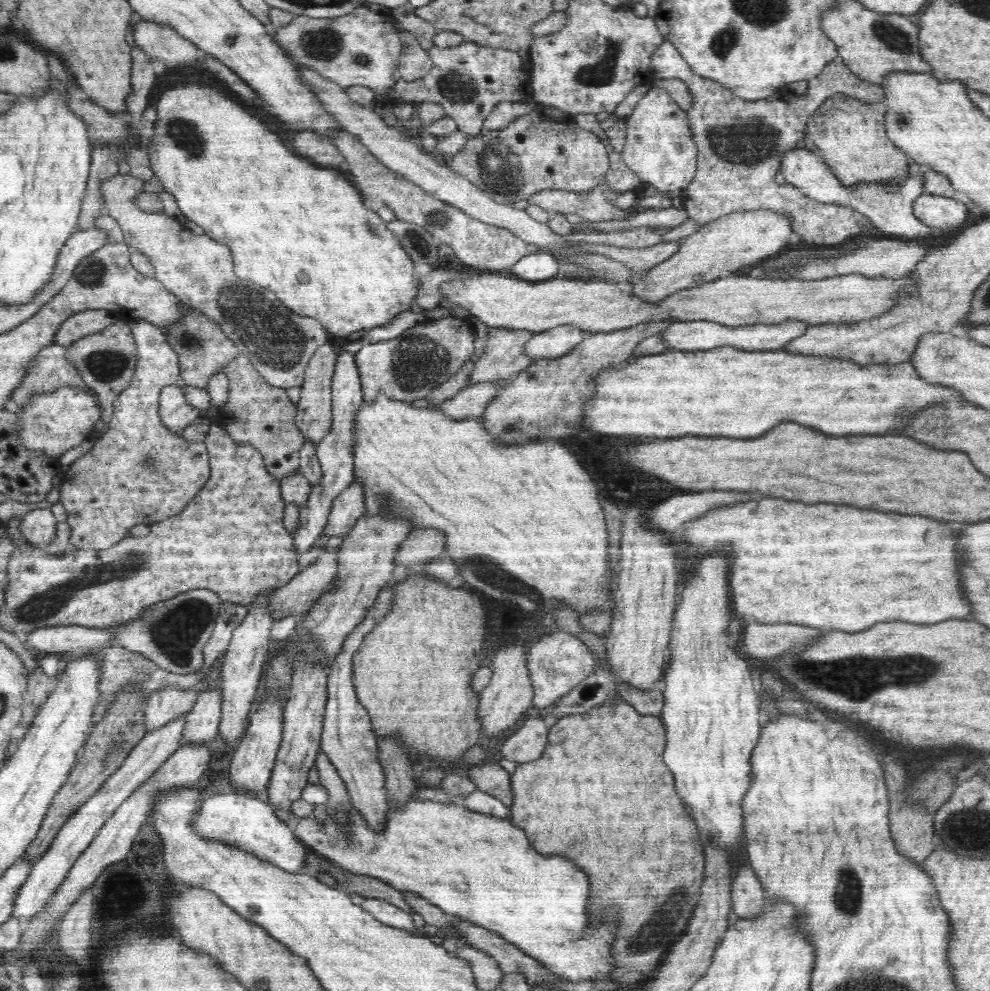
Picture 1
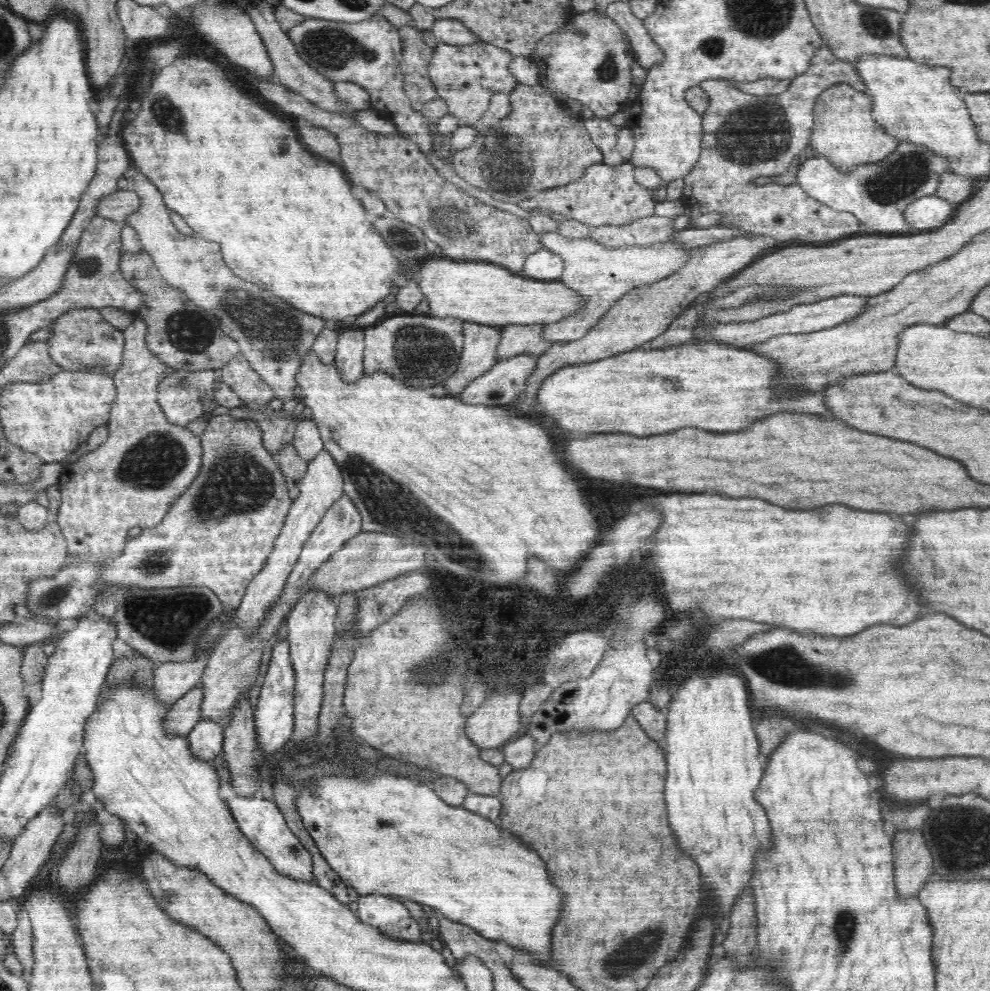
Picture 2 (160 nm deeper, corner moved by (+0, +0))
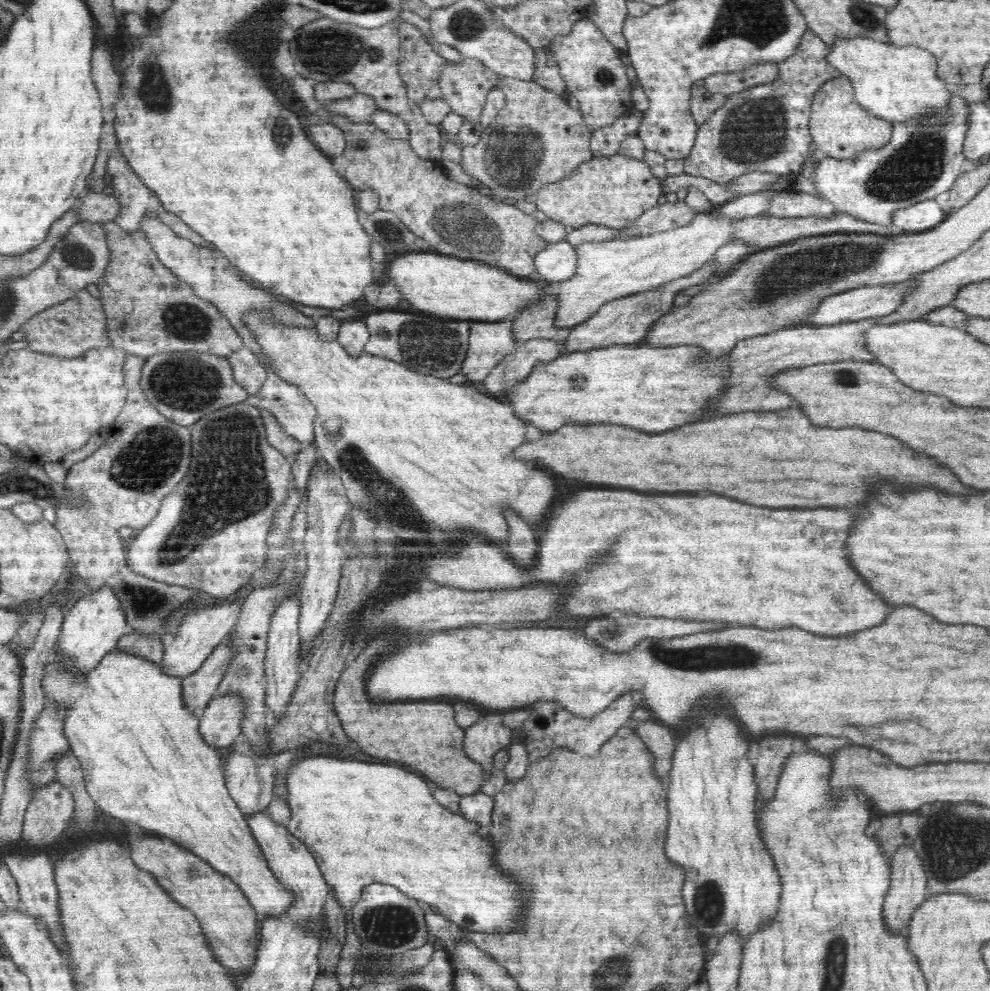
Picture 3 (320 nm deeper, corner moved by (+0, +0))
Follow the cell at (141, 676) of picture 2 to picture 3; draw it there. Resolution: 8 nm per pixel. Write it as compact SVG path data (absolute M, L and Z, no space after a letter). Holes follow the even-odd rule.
M126 630L125 635L120 637L115 649L159 664L164 656L165 644L162 644L160 636L144 636L140 631Z

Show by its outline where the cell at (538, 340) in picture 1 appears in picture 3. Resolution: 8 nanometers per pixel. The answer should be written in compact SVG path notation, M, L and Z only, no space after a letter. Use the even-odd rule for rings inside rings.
M714 211L696 213L692 222L674 230L630 240L583 242L574 246L577 270L568 280L558 283L560 304L553 326L571 330L590 319L608 302L658 288L665 281L688 276L703 268L722 246L733 241L734 222L738 219L724 217Z

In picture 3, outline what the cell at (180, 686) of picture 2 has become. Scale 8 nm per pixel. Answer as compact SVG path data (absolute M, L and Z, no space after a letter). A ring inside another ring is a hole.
M234 599L231 602L221 601L214 606L200 605L200 608L195 608L195 611L190 611L183 616L180 624L175 626L176 636L171 638L168 645L165 645L161 674L168 675L169 678L184 679L198 671L210 658L210 654L214 652L219 642L234 629L242 604L238 599Z

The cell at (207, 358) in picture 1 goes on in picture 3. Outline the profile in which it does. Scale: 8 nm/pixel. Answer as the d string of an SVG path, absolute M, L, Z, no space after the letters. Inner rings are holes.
M115 220L104 223L111 263L106 284L98 284L99 302L107 317L111 346L134 356L193 352L230 358L244 346L238 331L211 303L193 294L192 287L177 279L153 252L140 229L128 233Z

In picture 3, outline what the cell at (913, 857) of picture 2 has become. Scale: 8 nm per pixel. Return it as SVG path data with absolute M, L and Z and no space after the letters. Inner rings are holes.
M900 848L893 856L890 856L892 876L888 894L883 902L883 916L886 925L892 931L905 933L907 925L912 920L913 912L916 912L922 901L929 896L927 891L928 875L923 868L923 859L916 853L915 848Z

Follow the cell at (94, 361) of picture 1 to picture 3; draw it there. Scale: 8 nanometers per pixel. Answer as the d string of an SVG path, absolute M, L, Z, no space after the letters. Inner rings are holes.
M82 290L76 292L76 295L66 303L40 312L39 315L24 323L19 331L24 334L23 342L30 344L28 350L56 355L64 359L76 359L90 350L111 346L107 328L107 317L104 315L102 304L90 295L90 292Z

